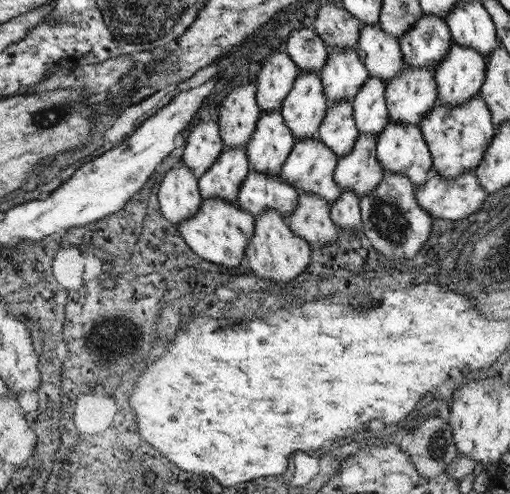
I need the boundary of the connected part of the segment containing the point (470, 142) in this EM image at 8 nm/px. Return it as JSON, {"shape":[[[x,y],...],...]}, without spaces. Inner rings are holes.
{"shape":[[[480,94],[456,106],[442,104],[438,100],[434,110],[428,112],[428,116],[418,124],[418,128],[422,130],[422,138],[434,158],[432,170],[436,170],[444,178],[456,178],[460,174],[466,174],[468,170],[476,170],[494,140],[492,114]]]}

